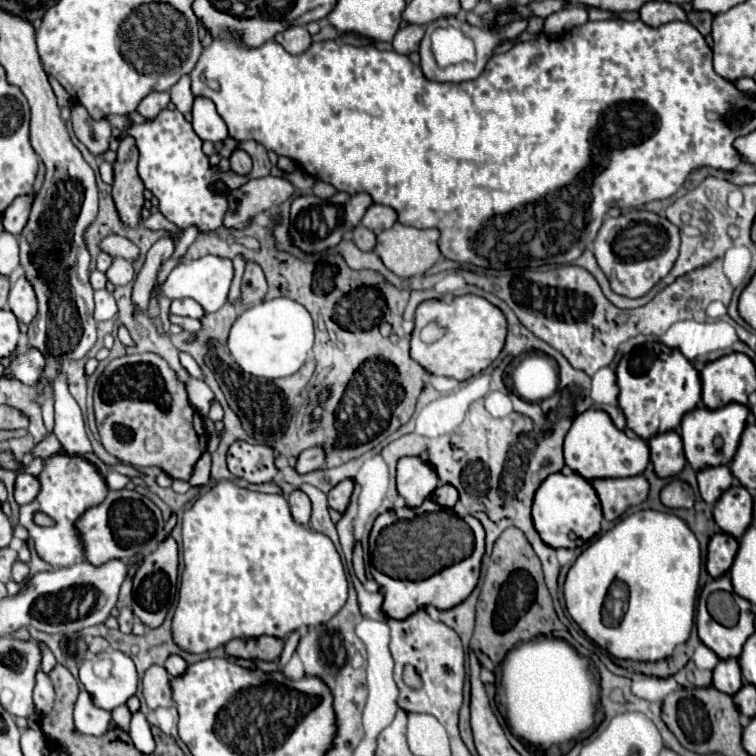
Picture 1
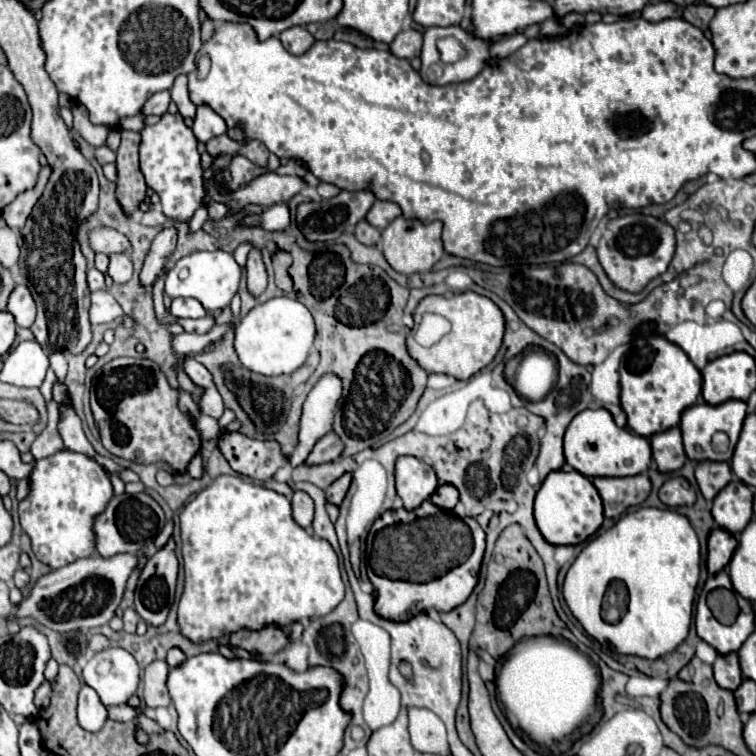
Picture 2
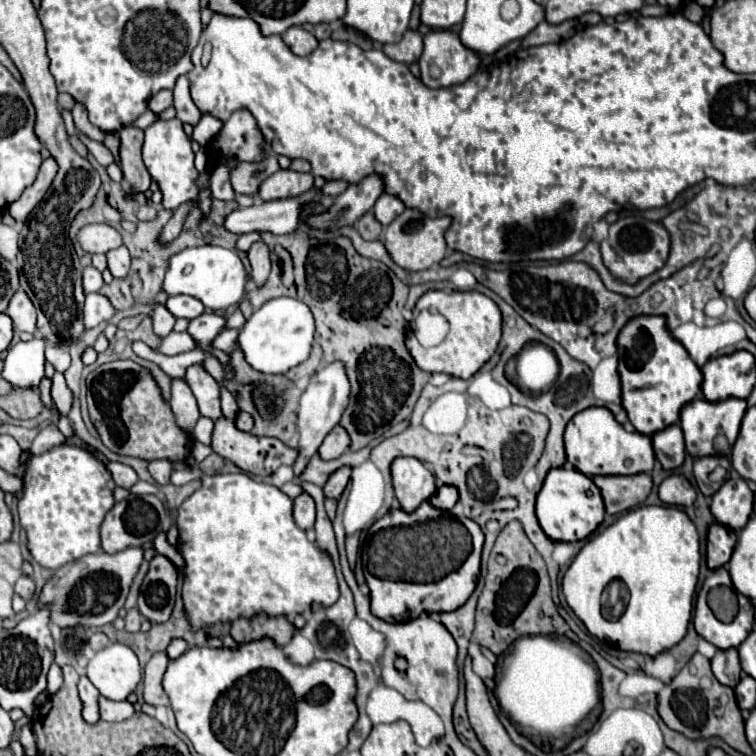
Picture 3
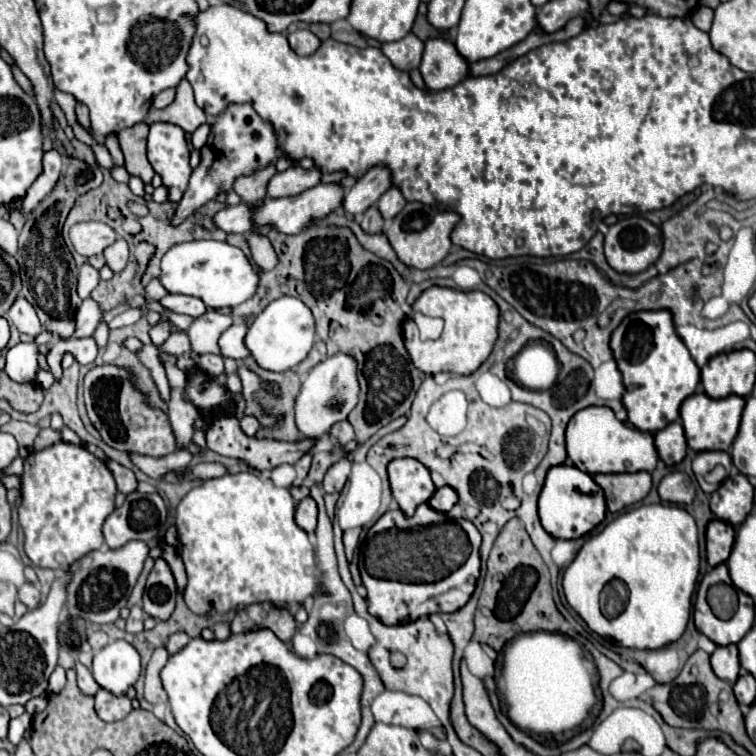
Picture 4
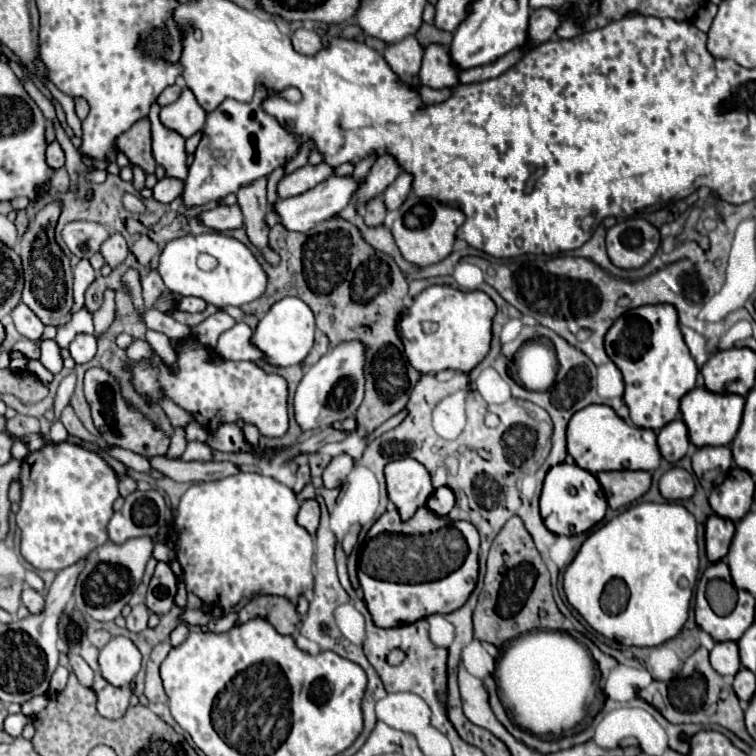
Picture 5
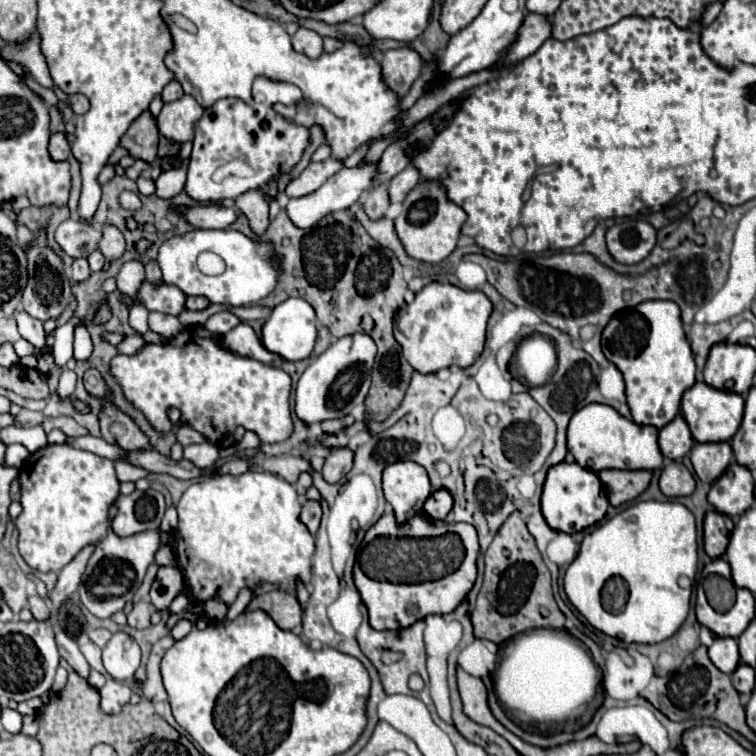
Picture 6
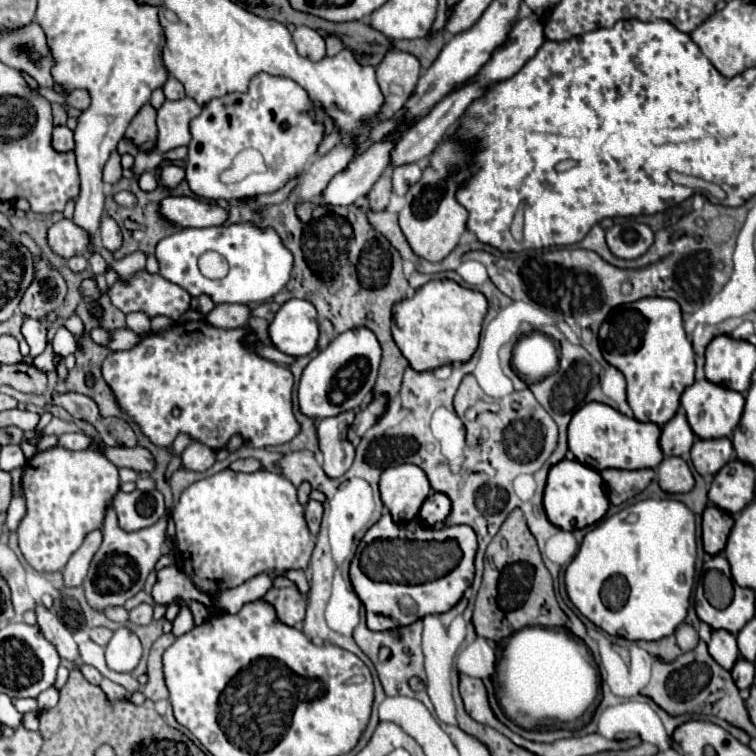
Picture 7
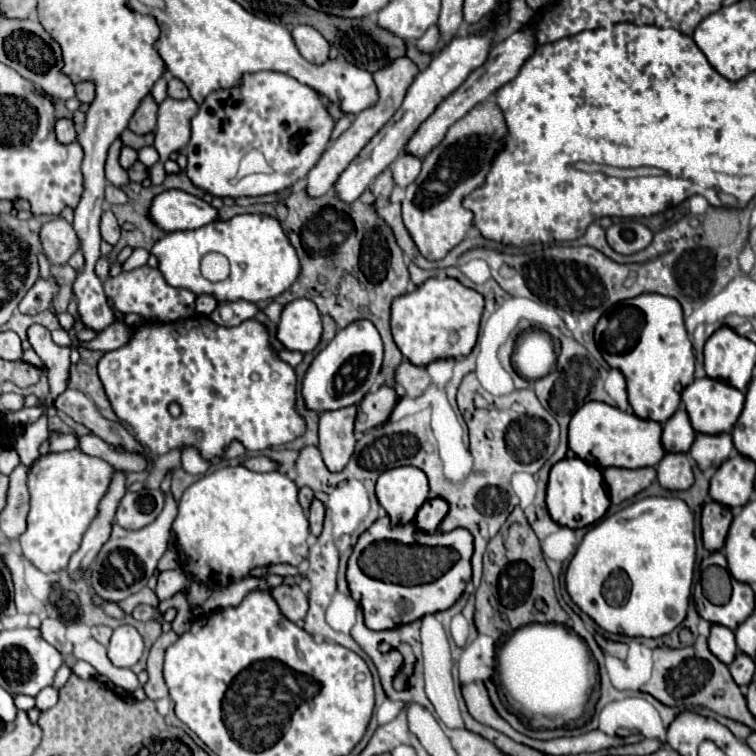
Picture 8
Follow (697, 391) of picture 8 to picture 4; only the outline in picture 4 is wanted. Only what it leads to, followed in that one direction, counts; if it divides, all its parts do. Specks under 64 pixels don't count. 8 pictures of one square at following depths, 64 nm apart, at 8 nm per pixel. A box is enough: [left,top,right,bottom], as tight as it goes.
[680,394,746,452]

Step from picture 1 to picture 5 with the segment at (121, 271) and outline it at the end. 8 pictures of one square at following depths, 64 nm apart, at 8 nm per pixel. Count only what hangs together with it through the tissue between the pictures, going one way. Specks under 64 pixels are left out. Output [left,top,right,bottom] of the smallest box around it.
[100,234,128,268]

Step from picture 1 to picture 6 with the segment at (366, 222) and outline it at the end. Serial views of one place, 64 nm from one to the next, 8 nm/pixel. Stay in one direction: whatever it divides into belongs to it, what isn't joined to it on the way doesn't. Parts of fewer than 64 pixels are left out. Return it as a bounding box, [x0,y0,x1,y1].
[388,164,420,202]

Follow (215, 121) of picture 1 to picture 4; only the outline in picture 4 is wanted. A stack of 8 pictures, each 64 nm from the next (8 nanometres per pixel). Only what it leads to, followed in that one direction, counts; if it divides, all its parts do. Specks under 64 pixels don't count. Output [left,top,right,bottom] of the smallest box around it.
[192,124,210,150]

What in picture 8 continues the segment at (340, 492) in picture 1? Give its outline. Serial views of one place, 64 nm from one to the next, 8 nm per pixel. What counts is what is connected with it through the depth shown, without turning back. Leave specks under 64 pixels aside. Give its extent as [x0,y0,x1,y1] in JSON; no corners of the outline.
[320,408,356,472]

